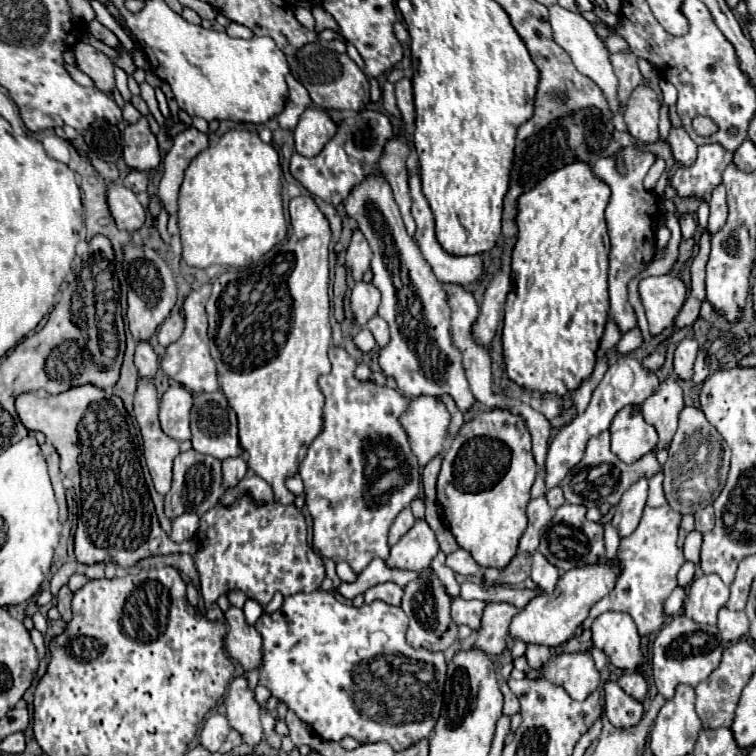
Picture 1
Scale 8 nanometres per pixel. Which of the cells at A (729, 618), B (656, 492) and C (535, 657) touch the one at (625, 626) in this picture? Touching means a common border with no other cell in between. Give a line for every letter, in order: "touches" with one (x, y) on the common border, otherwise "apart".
A: apart
B: apart
C: apart

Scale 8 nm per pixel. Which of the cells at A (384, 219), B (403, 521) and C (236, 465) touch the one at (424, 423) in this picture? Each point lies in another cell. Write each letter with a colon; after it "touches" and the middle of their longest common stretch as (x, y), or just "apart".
A: touches (425, 394)
B: apart
C: apart

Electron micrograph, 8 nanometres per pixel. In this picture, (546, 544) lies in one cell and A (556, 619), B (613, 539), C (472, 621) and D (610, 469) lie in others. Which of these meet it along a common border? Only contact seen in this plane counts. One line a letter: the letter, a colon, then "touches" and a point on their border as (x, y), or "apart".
A: touches (582, 566)
B: touches (604, 542)
C: apart
D: touches (577, 504)

